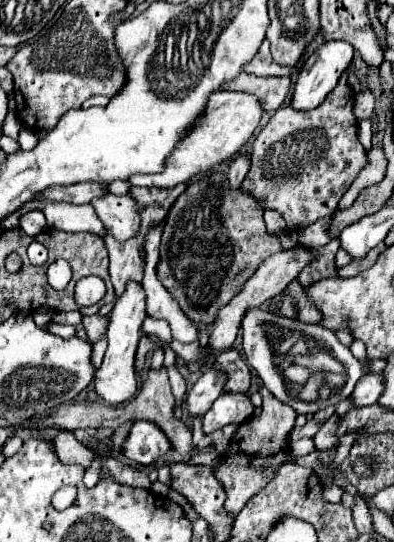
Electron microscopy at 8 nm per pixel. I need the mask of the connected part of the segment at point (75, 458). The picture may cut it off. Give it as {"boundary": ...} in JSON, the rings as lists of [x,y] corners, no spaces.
{"boundary":[[[58,431],[56,439],[54,439],[54,447],[56,447],[56,453],[62,463],[78,463],[84,469],[90,467],[90,461],[94,457],[94,453],[88,451],[84,445],[80,445],[76,441],[74,433],[70,433],[70,431]]]}

